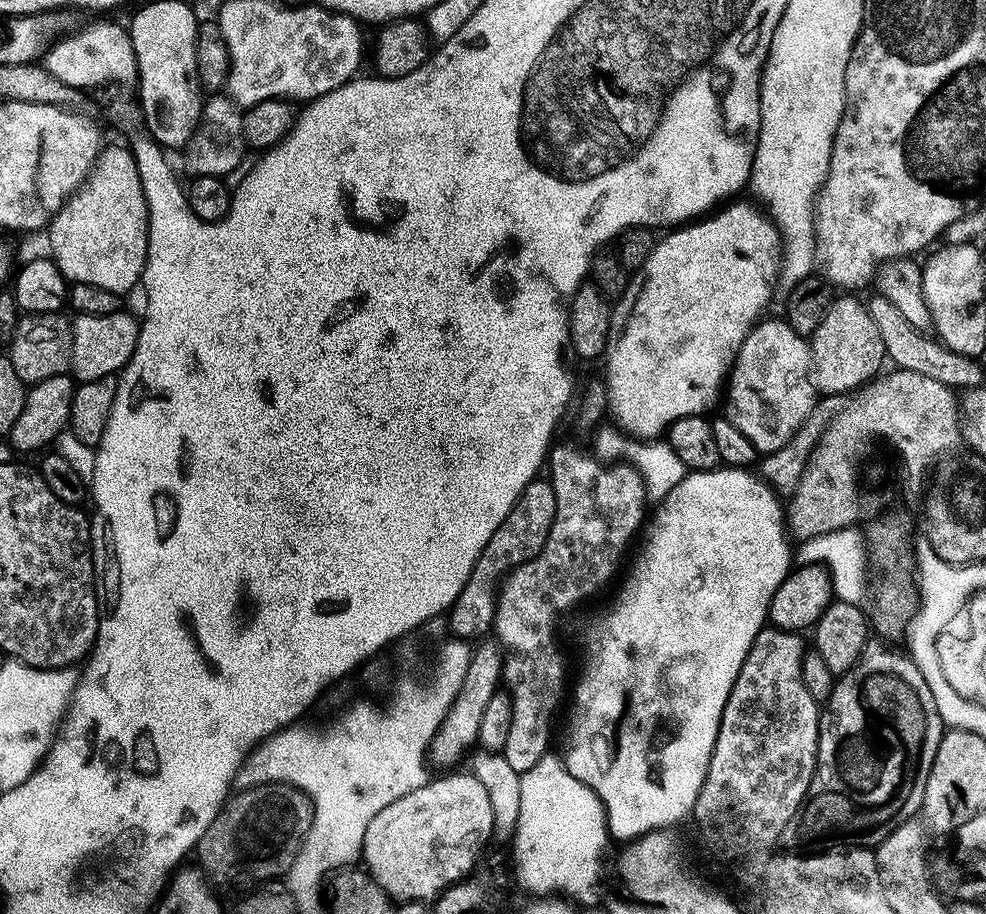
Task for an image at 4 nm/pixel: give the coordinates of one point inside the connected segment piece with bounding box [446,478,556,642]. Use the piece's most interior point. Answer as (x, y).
(524, 531)

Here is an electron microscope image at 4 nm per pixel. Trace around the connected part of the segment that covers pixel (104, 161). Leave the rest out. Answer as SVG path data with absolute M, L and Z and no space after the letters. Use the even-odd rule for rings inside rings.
M105 147L101 151L87 181L59 208L46 229L46 235L52 247L51 259L56 261L58 270L62 270L69 282L102 286L102 290L121 294L127 294L135 284L137 287L141 283L148 253L148 203L131 147Z

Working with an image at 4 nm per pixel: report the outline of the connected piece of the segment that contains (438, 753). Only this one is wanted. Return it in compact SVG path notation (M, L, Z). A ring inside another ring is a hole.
M488 642L477 643L471 649L472 657L467 667L466 678L463 679L461 689L458 690L457 697L454 698L445 720L438 726L431 744L427 747L426 756L429 761L435 762L437 759L442 766L456 764L463 758L464 751L471 744L477 743L476 735L478 726L482 722L482 713L486 711L490 698L502 684L501 649L495 643L492 643L493 645L484 643Z

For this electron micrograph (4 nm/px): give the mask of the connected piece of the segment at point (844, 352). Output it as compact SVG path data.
M837 295L830 310L826 310L826 318L822 318L818 330L810 337L814 375L819 387L828 394L849 394L863 389L886 364L882 334L878 334L867 303L852 296L855 295Z

